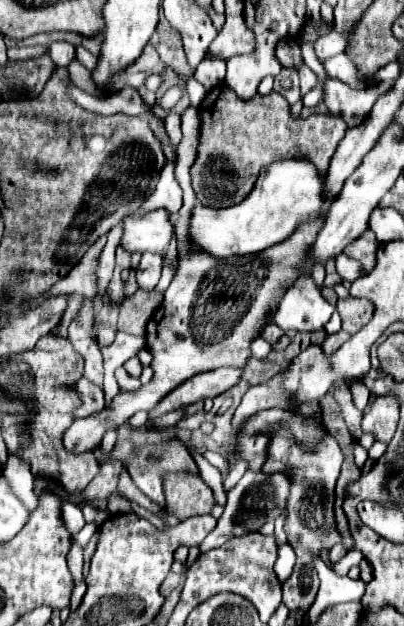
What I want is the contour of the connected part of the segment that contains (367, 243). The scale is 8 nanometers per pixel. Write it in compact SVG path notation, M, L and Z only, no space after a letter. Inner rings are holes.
M367 230L365 234L361 234L361 238L357 238L357 242L353 246L345 248L345 254L349 258L355 258L363 264L365 272L371 272L375 266L375 252L377 252L377 238L373 238L373 232Z

